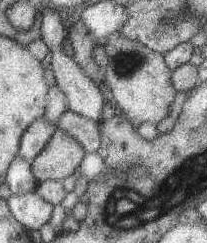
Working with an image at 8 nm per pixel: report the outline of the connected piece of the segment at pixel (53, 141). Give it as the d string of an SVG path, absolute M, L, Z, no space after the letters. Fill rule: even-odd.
M58 129L31 163L37 183L45 180L62 182L80 166L85 154L82 145Z

